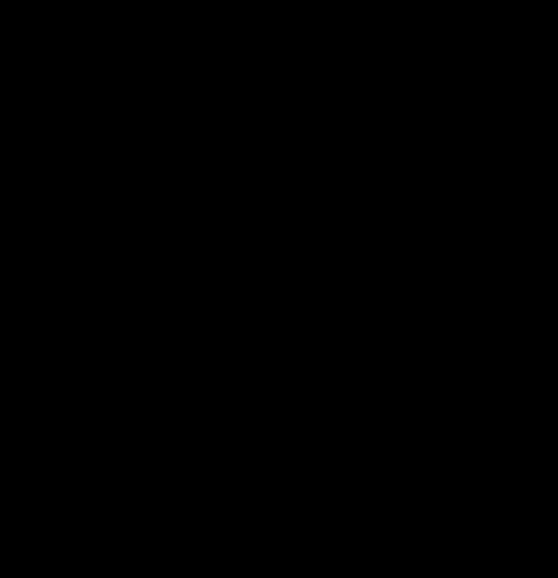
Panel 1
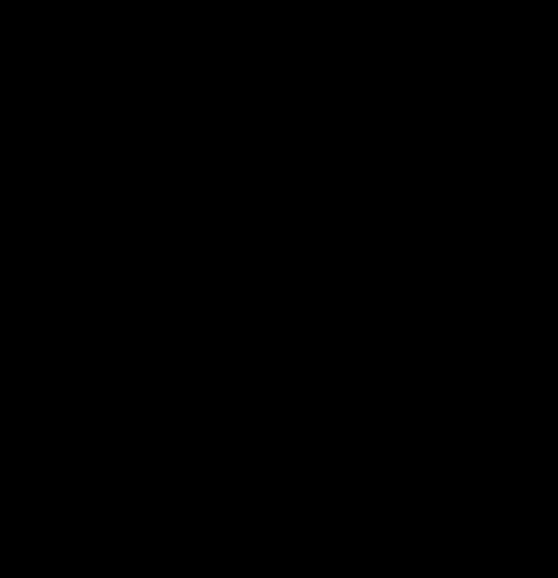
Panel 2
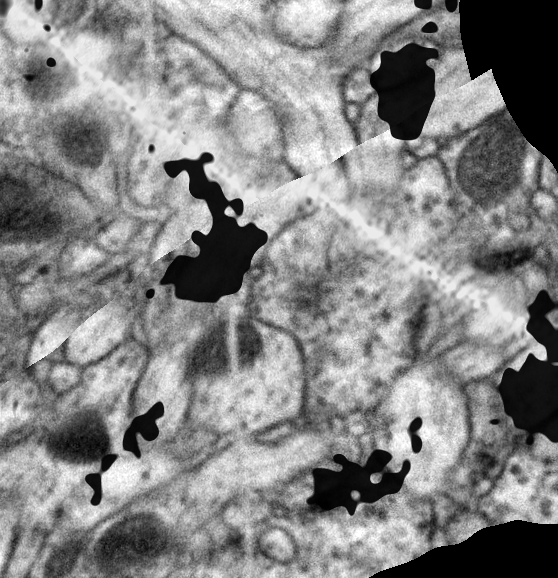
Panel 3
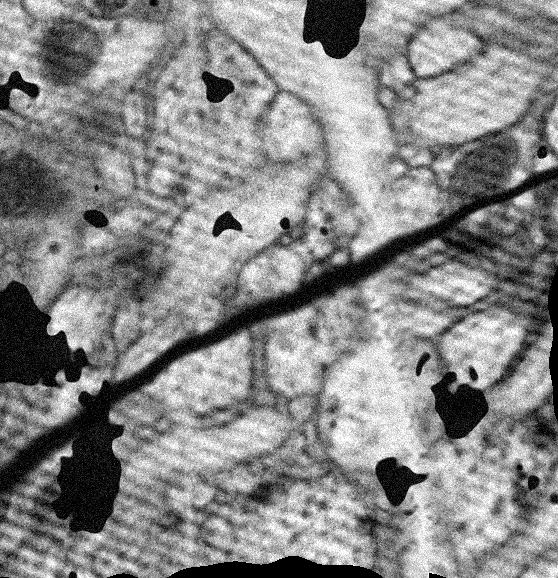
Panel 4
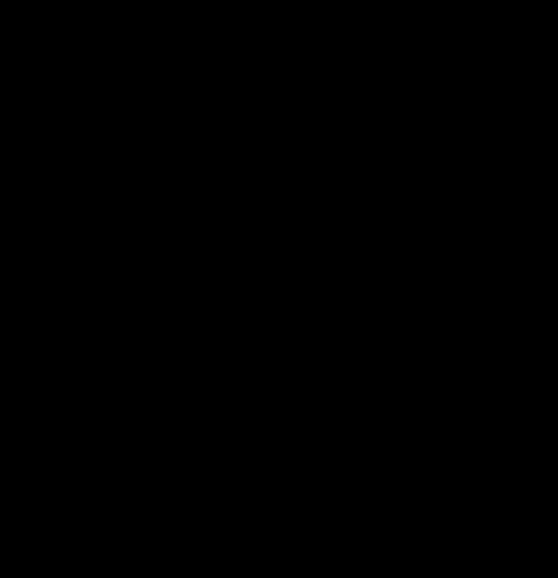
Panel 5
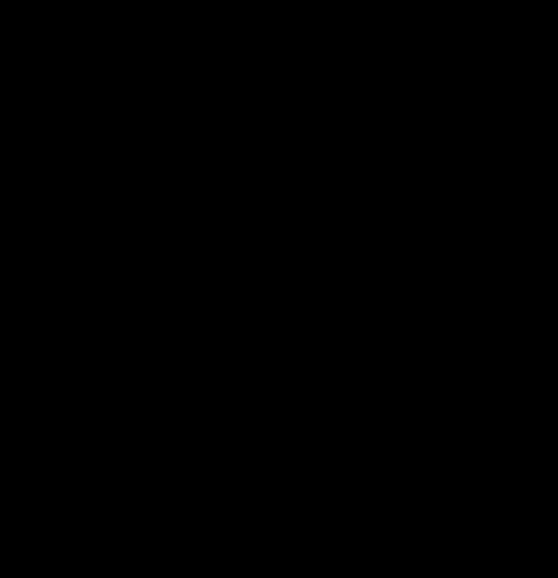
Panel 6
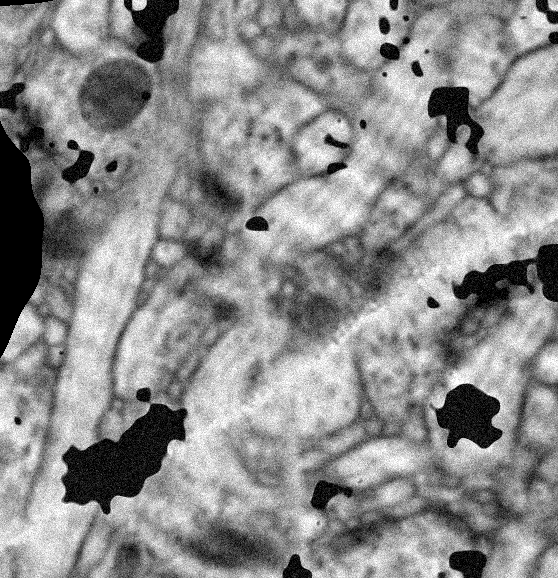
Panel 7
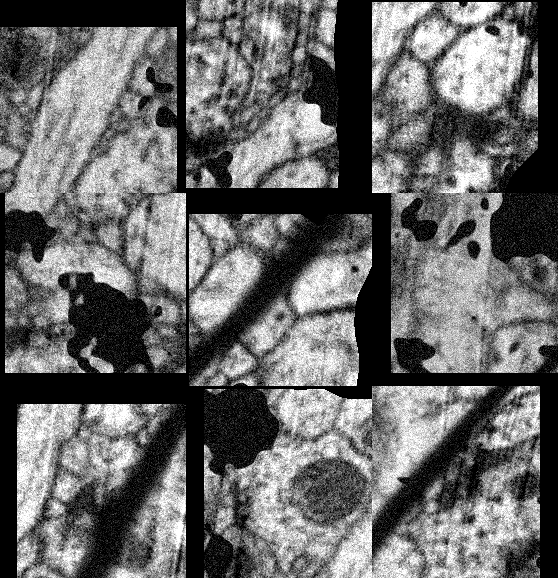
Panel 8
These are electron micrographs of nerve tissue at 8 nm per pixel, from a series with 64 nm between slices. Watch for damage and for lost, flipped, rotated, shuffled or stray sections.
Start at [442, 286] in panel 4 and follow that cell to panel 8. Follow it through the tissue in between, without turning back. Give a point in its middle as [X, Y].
[301, 183]

